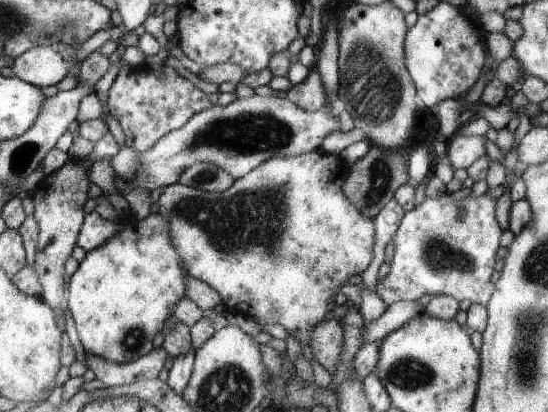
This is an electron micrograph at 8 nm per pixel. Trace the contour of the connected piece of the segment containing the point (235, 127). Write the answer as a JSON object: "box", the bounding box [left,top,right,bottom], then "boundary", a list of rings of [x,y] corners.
{"box":[130,94,340,192],"boundary":[[[258,94],[237,97],[226,107],[218,104],[196,113],[183,127],[157,141],[153,149],[139,152],[139,169],[130,185],[151,192],[174,184],[197,161],[215,163],[236,180],[273,157],[299,156],[320,149],[323,138],[340,129],[339,118],[329,115],[325,108],[309,112],[287,98]]]}

